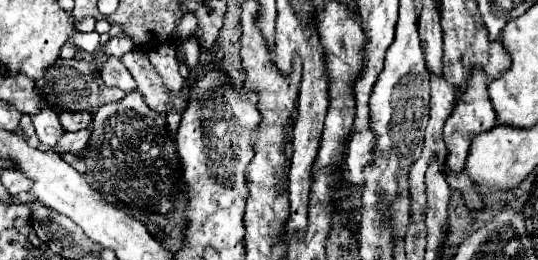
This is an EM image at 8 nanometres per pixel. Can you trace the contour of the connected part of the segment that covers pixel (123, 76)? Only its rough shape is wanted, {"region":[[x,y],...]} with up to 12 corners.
{"region":[[118,57],[106,61],[100,77],[106,87],[124,93],[136,89],[136,81]]}

